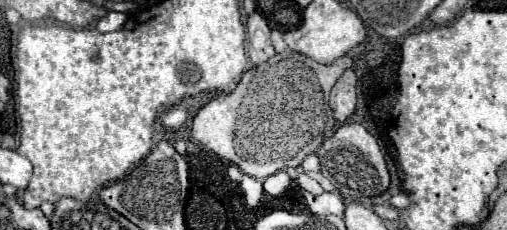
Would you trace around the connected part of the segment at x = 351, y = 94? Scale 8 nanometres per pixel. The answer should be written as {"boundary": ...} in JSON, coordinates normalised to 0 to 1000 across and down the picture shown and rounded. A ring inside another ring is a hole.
{"boundary":[[[682,304],[655,383],[651,470],[667,530],[682,530],[702,487],[702,357],[706,339],[698,304]]]}

